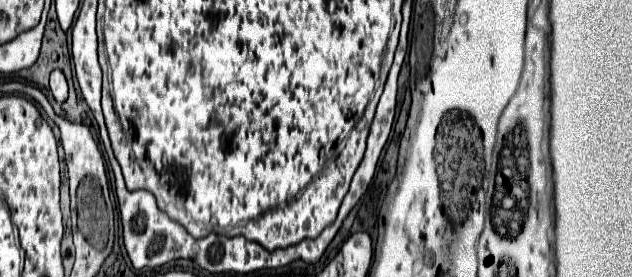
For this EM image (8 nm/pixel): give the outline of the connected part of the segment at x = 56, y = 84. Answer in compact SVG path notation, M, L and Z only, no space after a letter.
M54 70L50 76L50 92L58 104L64 104L68 98L68 84L60 70Z

